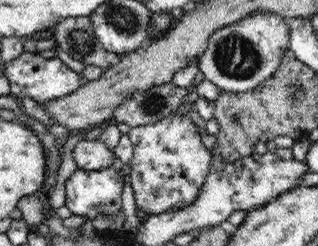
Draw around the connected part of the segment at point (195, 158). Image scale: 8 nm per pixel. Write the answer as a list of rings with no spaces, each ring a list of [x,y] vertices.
[[[181,103],[166,118],[129,131],[134,153],[128,179],[136,209],[145,215],[158,215],[192,205],[210,173],[214,155],[202,143],[200,128],[189,115],[194,108],[194,103]]]

